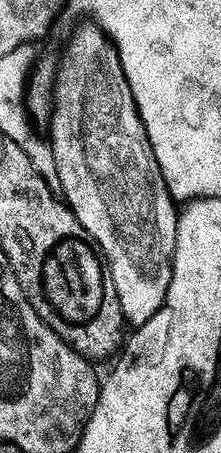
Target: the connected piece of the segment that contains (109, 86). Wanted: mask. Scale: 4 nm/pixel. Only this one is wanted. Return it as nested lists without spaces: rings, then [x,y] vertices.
[[[88,25],[79,27],[70,36],[69,47],[57,70],[57,83],[51,86],[54,158],[59,168],[59,180],[64,183],[64,201],[80,220],[86,235],[105,253],[109,261],[109,277],[119,296],[121,314],[126,323],[138,327],[156,310],[160,310],[164,303],[173,275],[179,210],[176,201],[169,196],[165,178],[155,160],[155,152],[145,134],[145,126],[137,115],[137,105],[133,103],[117,47],[110,43],[109,35],[100,26]]]

